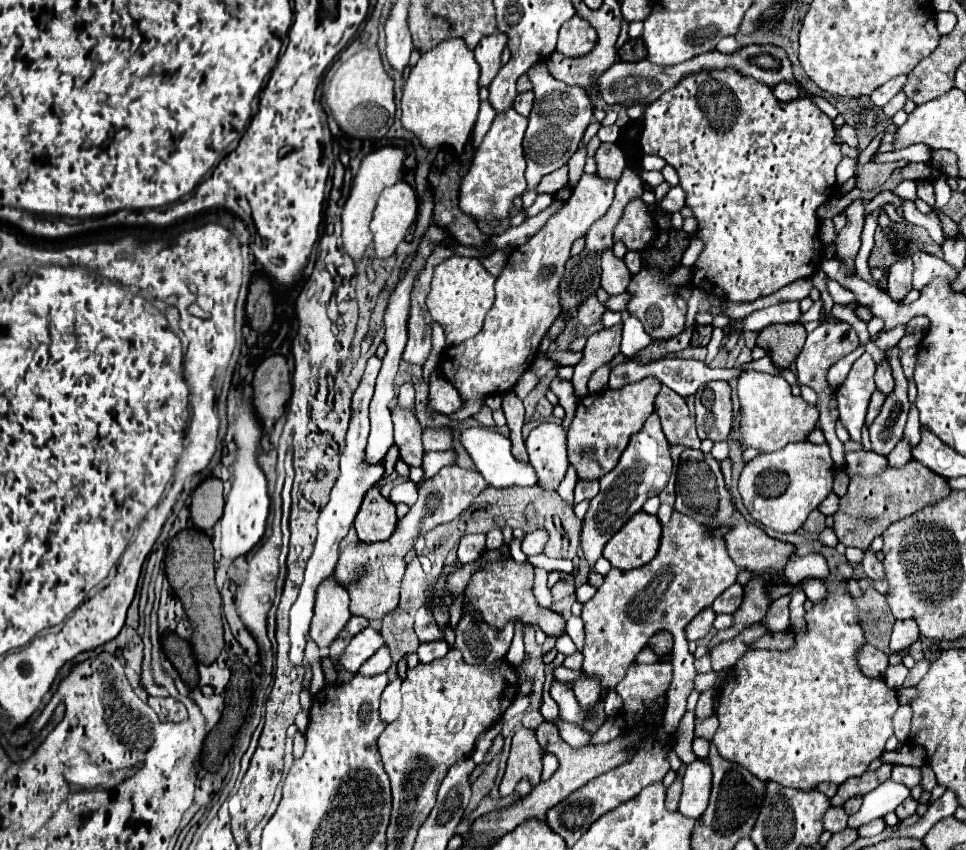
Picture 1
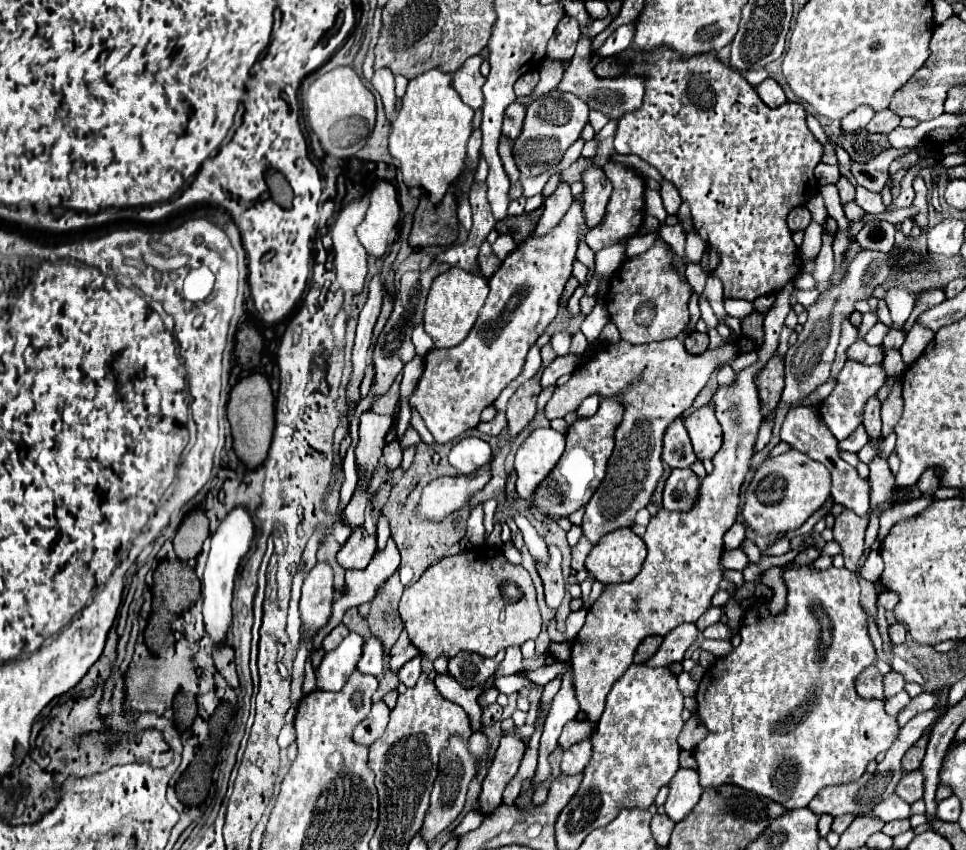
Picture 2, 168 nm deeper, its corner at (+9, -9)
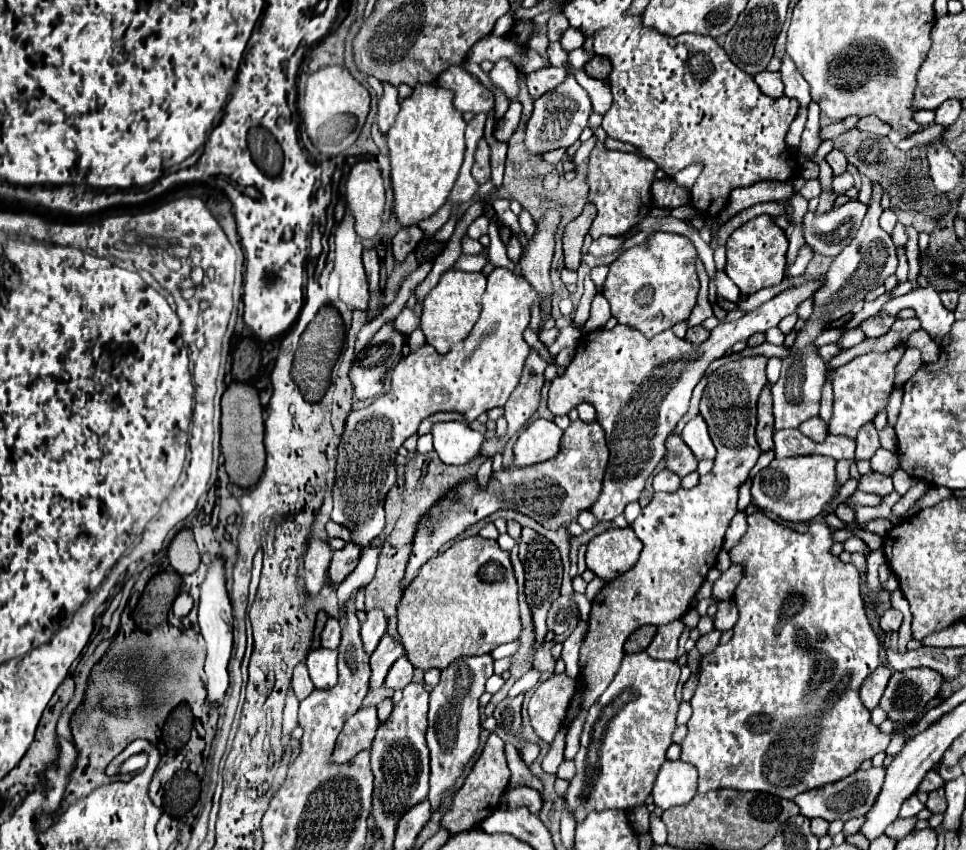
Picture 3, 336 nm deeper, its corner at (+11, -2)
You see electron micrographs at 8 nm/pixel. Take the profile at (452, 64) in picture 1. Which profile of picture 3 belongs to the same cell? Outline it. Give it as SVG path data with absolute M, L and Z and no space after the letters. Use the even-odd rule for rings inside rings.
M416 86L414 94L402 102L394 126L388 130L388 148L390 148L390 176L394 190L392 212L402 228L418 224L420 220L430 218L438 208L448 200L448 194L458 178L458 170L464 160L464 128L466 122L462 114L452 106L452 92L438 86Z

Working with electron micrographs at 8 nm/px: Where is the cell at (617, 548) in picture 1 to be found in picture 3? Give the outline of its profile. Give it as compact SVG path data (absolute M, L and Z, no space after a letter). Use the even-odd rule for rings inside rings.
M610 528L590 540L586 564L604 582L610 582L638 562L640 550L642 542L632 528Z

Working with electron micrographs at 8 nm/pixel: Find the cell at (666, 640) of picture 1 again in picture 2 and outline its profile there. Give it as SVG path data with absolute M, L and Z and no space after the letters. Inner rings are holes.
M646 637L638 649L636 649L636 657L634 657L634 663L644 663L648 661L662 645L662 637Z

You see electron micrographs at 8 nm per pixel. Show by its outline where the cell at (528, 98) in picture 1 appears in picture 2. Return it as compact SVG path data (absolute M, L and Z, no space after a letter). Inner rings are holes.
M512 103L506 109L506 113L504 113L504 125L502 125L502 133L506 137L518 137L520 135L524 113L526 113L526 107L520 105L520 103Z

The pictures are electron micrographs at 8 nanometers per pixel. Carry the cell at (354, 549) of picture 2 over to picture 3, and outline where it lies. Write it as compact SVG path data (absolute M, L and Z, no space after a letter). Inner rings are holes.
M348 542L342 550L334 552L334 556L330 560L330 568L328 568L330 586L338 586L340 582L344 582L346 576L356 568L358 560L360 560L360 550L356 550L356 546L352 546L352 542Z

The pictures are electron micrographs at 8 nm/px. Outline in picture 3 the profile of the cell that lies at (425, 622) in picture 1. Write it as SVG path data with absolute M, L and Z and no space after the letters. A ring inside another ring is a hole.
M388 634L380 640L380 644L370 656L370 670L372 670L370 690L380 688L384 684L384 674L388 674L388 666L392 666L392 662L396 662L396 658L400 658L402 654L404 654L402 644L390 638Z

